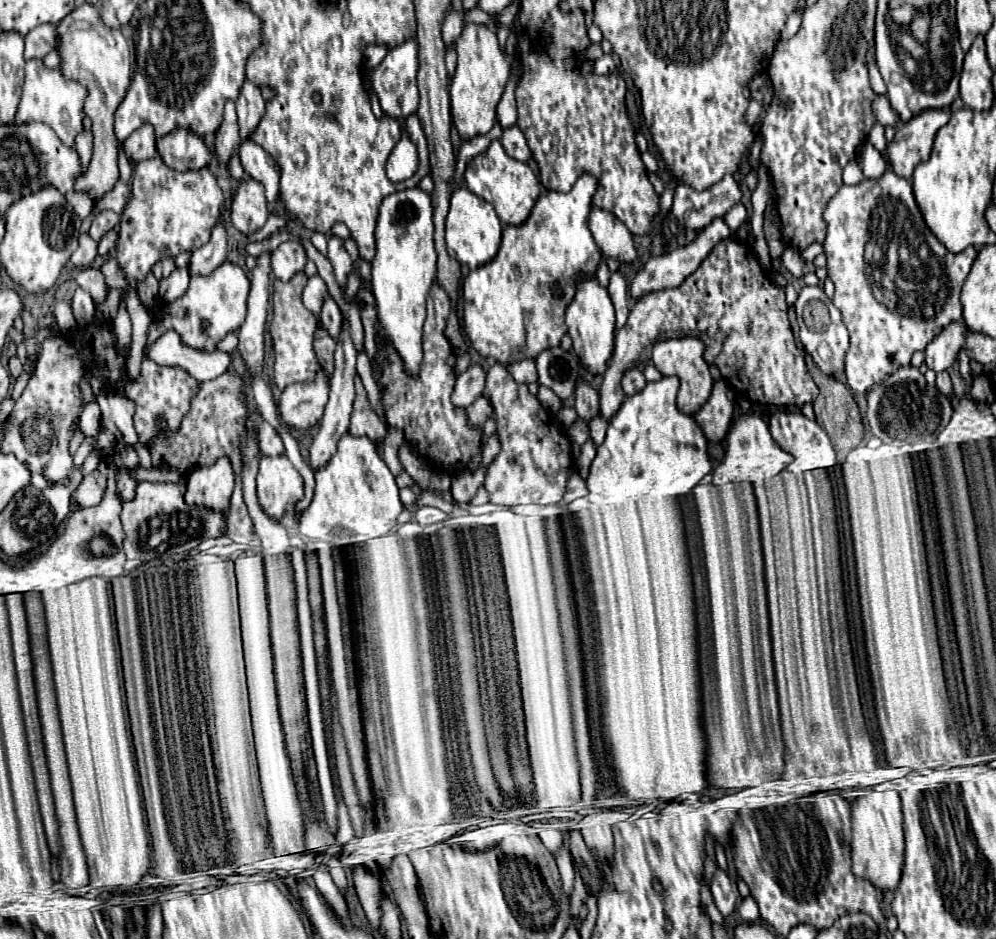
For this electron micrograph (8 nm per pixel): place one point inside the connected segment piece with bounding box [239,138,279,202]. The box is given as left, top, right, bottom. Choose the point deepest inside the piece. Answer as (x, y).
(256, 162)

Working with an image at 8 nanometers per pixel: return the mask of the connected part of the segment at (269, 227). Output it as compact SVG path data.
M270 213L264 227L253 234L247 235L246 238L250 243L264 240L270 236L271 233L274 233L284 227L287 222L287 220L283 220L283 217L275 213Z

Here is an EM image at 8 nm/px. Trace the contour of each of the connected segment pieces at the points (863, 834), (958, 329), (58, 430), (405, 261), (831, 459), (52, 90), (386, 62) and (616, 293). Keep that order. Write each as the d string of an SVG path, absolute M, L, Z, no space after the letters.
M865 790L853 800L853 872L859 878L869 878L881 890L895 890L901 880L905 840L903 840L903 814L901 800L895 790L875 792Z
M953 322L939 336L935 336L925 348L925 364L935 372L947 370L955 360L957 352L963 348L967 328L963 322Z
M63 336L45 340L39 352L35 374L31 376L21 398L15 402L11 412L11 422L7 424L7 434L1 452L13 452L19 460L29 464L31 472L43 474L51 484L69 476L73 468L73 456L69 452L69 442L73 438L71 426L79 422L83 396L79 382L85 376L85 366L75 354L75 346Z
M419 188L415 190L403 190L389 194L383 200L383 206L379 208L379 222L375 228L375 244L377 252L371 260L371 290L375 296L375 310L377 310L377 324L403 360L403 366L407 374L413 378L419 374L419 366L423 360L421 350L421 338L423 338L423 322L425 322L425 302L429 296L429 290L435 282L435 262L437 254L433 248L433 206L431 196Z
M777 412L777 414L773 414L771 420L769 420L769 432L771 432L773 440L785 452L789 452L795 458L787 466L789 472L801 474L801 472L807 472L807 470L833 468L835 466L835 452L833 452L833 446L829 442L829 436L825 434L825 430L815 420L805 418L801 412Z
M27 60L25 62L25 84L23 84L23 96L21 96L21 104L17 108L15 114L15 124L27 124L27 122L43 122L47 124L57 138L65 144L65 146L73 146L75 144L75 136L83 132L83 100L87 96L87 90L73 82L73 80L65 80L63 74L59 72L59 68L55 70L47 70L43 66L41 60Z
M411 38L405 44L391 48L387 52L387 56L383 58L383 62L371 72L371 82L373 88L379 96L381 108L385 114L393 116L393 118L407 118L411 114L417 112L417 104L419 104L419 94L417 94L417 68L419 68L419 60L417 60L417 40Z
M617 270L611 274L611 280L609 280L609 294L611 294L611 300L613 300L613 306L615 306L615 328L619 330L625 322L627 322L627 314L629 314L629 300L627 300L627 282L625 282L625 276Z

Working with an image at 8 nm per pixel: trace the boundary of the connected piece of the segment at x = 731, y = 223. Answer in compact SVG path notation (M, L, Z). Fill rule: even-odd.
M739 204L739 206L735 206L735 210L731 210L731 212L727 212L723 217L723 220L727 222L727 226L731 228L731 230L737 230L743 222L745 222L745 206L743 204Z

